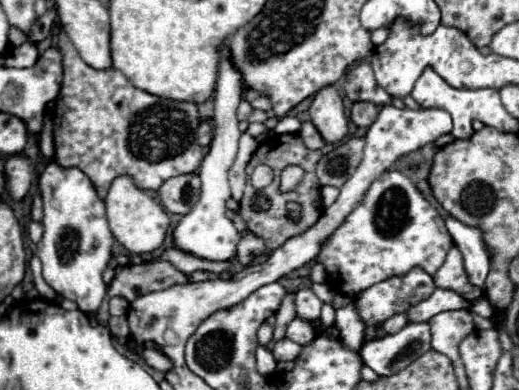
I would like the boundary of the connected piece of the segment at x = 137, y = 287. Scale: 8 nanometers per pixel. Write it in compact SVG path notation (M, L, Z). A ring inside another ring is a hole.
M170 261L126 265L116 273L112 283L108 285L108 297L124 297L132 303L140 295L186 283L190 283L188 275L178 271Z

